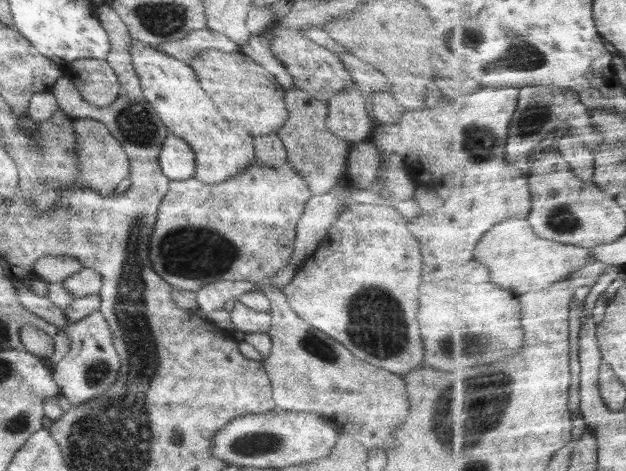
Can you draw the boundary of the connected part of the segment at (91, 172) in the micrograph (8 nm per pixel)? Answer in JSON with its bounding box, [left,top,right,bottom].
[73,118,130,197]

